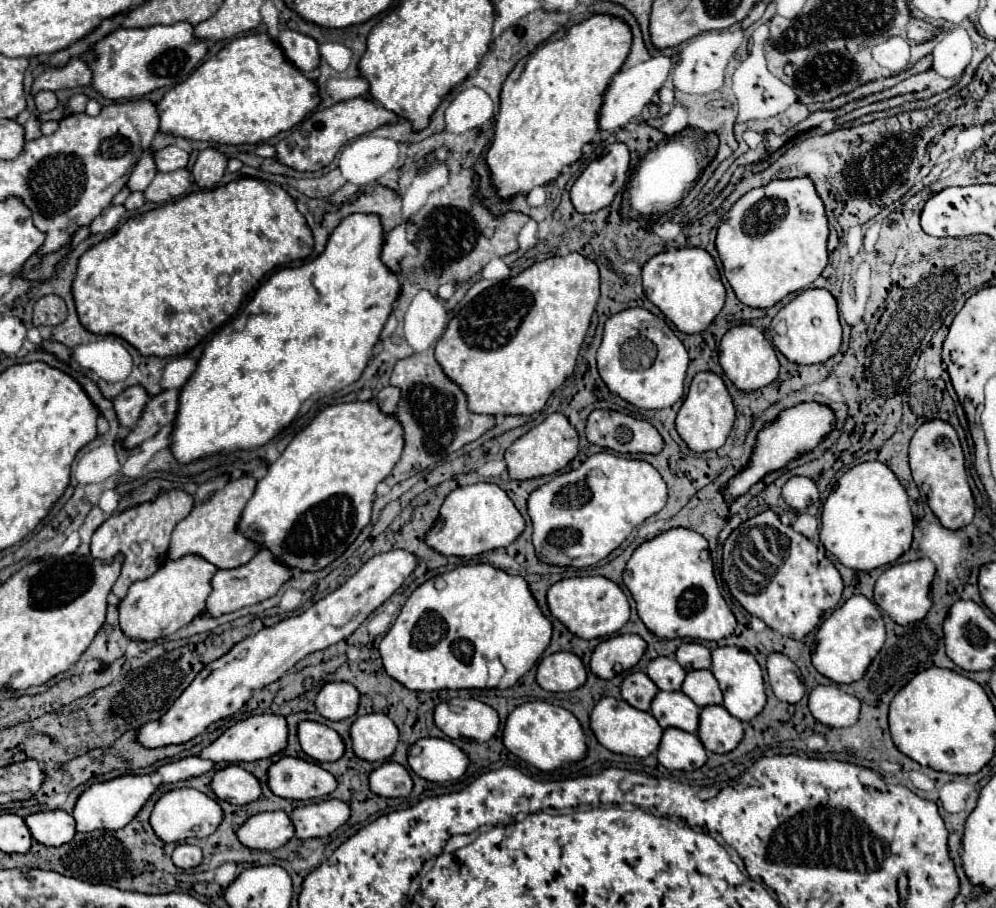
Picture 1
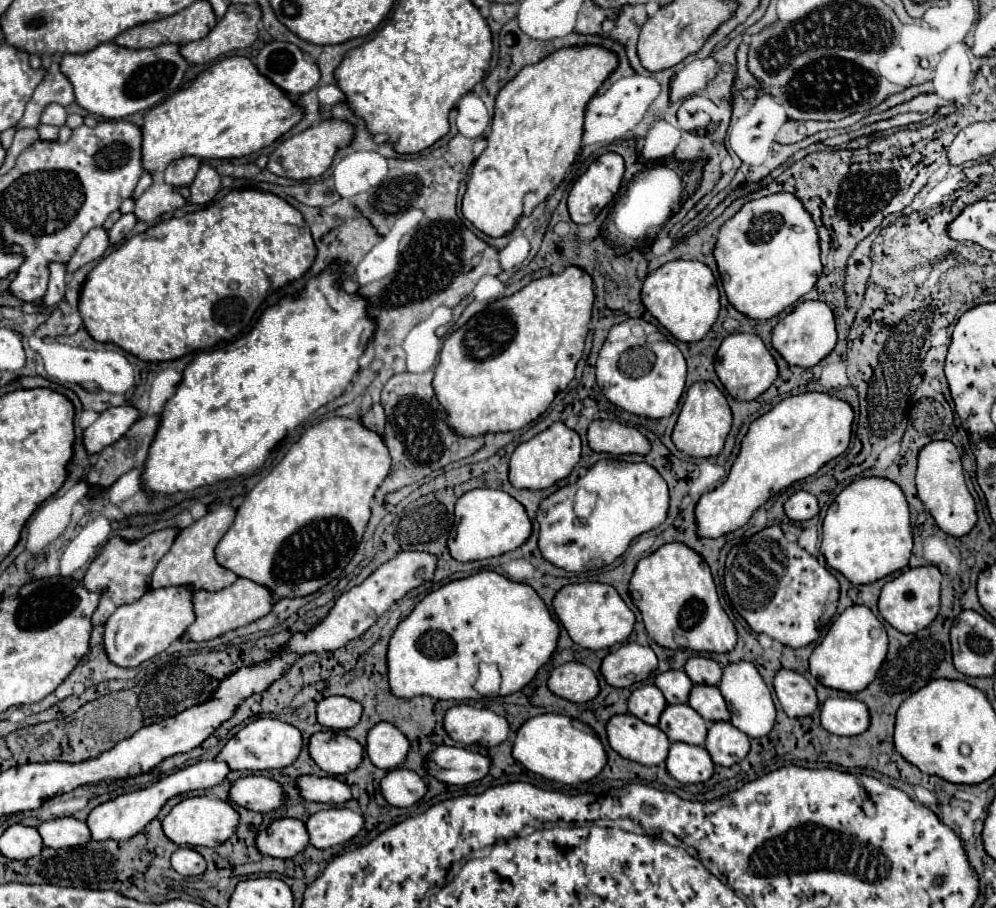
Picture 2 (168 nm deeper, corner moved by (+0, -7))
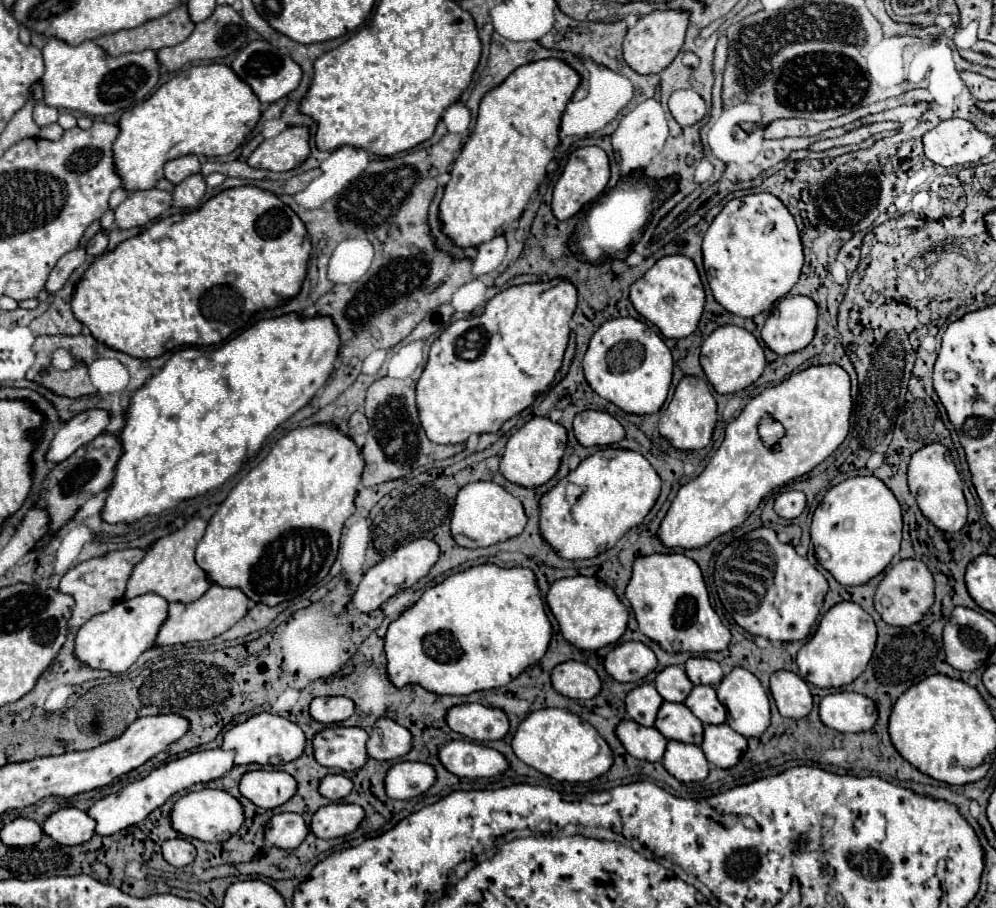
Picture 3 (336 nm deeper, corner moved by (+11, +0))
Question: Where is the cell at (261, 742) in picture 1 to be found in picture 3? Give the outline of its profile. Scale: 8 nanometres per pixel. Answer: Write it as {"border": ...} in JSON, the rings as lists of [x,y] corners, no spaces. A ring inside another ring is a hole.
{"border":[[[260,713],[256,717],[250,717],[248,721],[232,727],[224,735],[222,747],[236,751],[236,759],[234,759],[236,765],[252,765],[252,763],[282,765],[282,763],[296,761],[304,753],[306,735],[296,723],[292,723],[284,717],[278,717],[278,715],[272,715],[272,713]]]}

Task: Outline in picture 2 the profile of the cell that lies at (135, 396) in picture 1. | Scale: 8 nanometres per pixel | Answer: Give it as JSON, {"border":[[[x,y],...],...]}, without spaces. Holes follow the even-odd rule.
{"border":[[[115,406],[101,412],[101,416],[85,430],[85,448],[89,454],[99,454],[103,448],[117,442],[139,418],[133,406]]]}

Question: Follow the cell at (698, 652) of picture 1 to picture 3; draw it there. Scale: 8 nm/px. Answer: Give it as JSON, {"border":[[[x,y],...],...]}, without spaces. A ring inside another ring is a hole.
{"border":[[[690,657],[686,661],[686,675],[694,685],[718,685],[724,671],[718,661],[706,657]]]}

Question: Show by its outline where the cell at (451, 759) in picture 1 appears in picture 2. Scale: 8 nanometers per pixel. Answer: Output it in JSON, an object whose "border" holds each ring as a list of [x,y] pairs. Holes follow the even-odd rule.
{"border":[[[437,746],[429,754],[433,770],[429,774],[445,784],[463,786],[481,780],[489,772],[489,758],[455,746]]]}

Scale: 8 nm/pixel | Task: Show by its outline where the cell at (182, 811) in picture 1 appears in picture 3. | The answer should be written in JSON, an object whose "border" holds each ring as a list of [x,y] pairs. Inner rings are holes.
{"border":[[[202,789],[202,791],[192,791],[180,797],[176,805],[172,807],[170,817],[178,833],[186,837],[196,837],[200,841],[216,843],[216,841],[226,841],[234,833],[238,833],[238,829],[244,823],[244,807],[236,797],[232,797],[230,793],[222,789]]]}

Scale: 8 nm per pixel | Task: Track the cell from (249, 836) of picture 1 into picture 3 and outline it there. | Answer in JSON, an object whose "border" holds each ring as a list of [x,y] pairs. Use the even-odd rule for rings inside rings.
{"border":[[[298,813],[274,815],[266,829],[266,841],[282,849],[298,847],[308,835],[308,827]]]}

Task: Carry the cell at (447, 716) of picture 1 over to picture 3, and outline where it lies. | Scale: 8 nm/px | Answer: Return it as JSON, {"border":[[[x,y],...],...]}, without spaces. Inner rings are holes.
{"border":[[[480,703],[452,707],[446,721],[452,731],[462,733],[474,741],[502,739],[510,729],[510,721],[502,709],[484,707]]]}

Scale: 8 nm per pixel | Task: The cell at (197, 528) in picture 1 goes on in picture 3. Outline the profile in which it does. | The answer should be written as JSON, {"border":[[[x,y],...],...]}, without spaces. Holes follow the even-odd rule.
{"border":[[[196,517],[186,527],[178,529],[178,531],[158,539],[154,545],[150,545],[148,553],[134,567],[134,571],[128,579],[124,599],[132,599],[132,597],[138,597],[144,593],[156,593],[162,599],[166,599],[168,603],[192,603],[192,601],[200,599],[212,585],[208,581],[206,573],[194,561],[194,549],[206,531],[206,525],[208,525],[206,521]]]}

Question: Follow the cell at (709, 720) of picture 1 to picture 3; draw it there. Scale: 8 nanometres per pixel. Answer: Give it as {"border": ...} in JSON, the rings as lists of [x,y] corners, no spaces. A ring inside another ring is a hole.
{"border":[[[726,723],[704,727],[702,751],[712,765],[720,769],[730,769],[738,765],[746,749],[748,749],[748,741],[740,733],[732,731],[732,727],[728,727]]]}

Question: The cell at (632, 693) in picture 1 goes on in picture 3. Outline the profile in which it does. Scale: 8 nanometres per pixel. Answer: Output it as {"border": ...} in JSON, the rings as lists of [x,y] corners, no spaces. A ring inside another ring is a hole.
{"border":[[[644,683],[628,693],[626,711],[628,711],[630,719],[634,719],[636,723],[640,723],[644,727],[652,727],[662,703],[664,703],[664,699],[656,691],[656,687]]]}

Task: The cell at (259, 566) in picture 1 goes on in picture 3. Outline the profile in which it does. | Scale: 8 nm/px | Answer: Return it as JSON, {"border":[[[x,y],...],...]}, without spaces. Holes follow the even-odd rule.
{"border":[[[212,585],[198,601],[190,605],[172,603],[168,607],[168,619],[162,623],[156,635],[156,647],[214,639],[220,633],[228,631],[234,623],[238,623],[248,613],[246,605],[248,605],[248,597],[240,589],[222,589],[220,585]]]}

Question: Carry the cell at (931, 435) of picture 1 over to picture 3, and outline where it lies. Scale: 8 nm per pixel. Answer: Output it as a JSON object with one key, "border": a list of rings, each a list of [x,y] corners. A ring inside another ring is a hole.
{"border":[[[930,443],[912,455],[908,465],[908,487],[910,487],[910,493],[916,497],[924,517],[940,531],[956,533],[966,525],[968,511],[966,511],[966,499],[962,493],[962,481],[956,471],[954,459],[944,445]]]}

